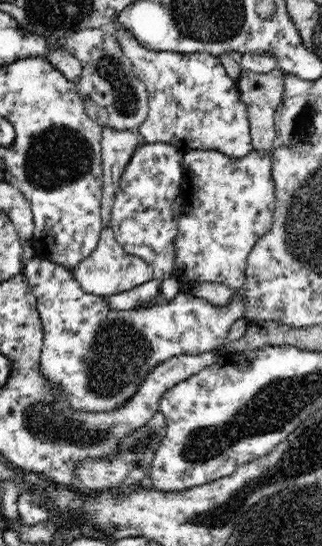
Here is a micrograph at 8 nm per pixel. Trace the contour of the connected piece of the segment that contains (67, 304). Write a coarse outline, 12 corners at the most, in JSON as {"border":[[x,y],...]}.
{"border":[[48,259],[22,274],[40,373],[76,411],[128,404],[156,365],[220,351],[245,315],[184,293],[114,310]]}

